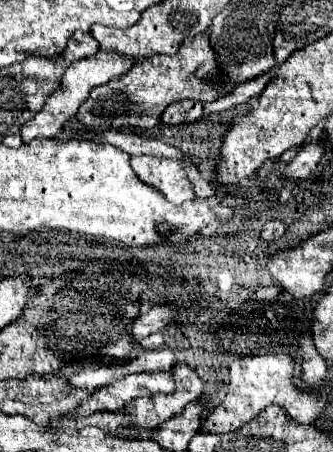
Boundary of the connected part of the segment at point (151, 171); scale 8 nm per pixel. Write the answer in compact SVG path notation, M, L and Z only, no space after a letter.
M184 154L184 158L134 156L130 162L142 182L158 188L172 204L184 204L186 200L196 198L194 186L186 176L184 160L190 160L190 164L196 166L190 154Z

